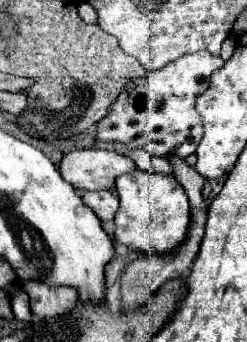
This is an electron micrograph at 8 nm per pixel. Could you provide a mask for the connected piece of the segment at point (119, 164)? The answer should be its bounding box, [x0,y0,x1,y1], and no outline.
[60,149,136,191]

